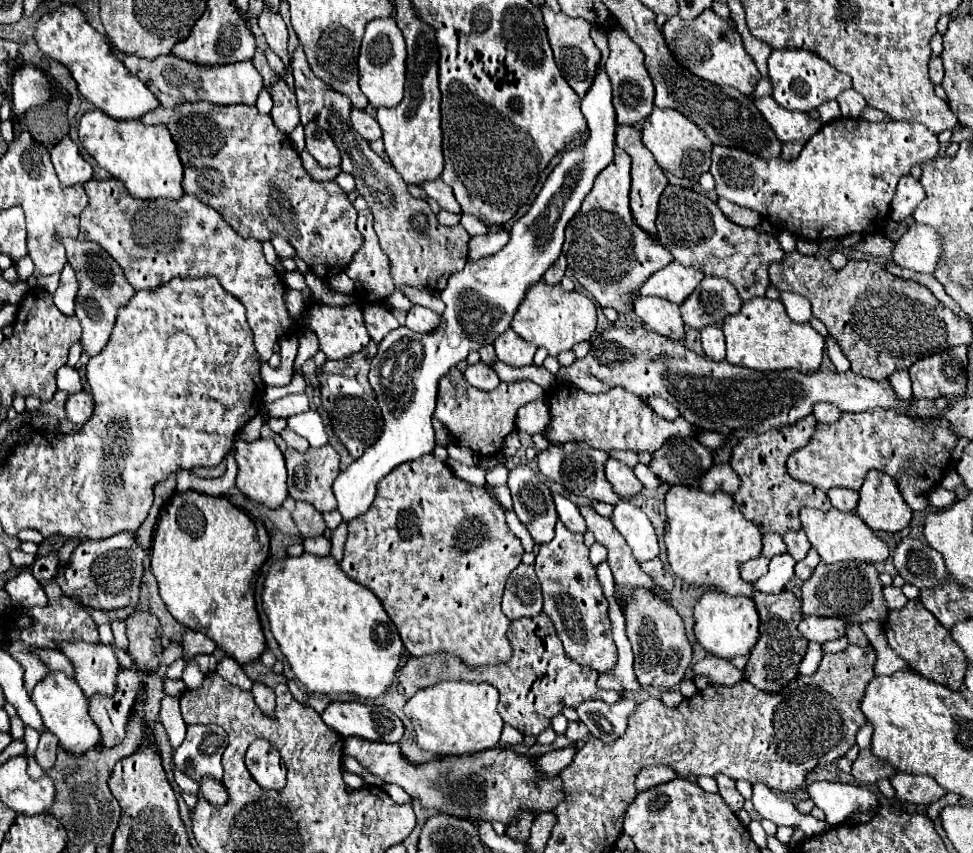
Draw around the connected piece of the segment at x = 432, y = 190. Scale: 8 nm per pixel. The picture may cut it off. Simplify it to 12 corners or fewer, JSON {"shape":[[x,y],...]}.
{"shape":[[440,178],[422,182],[444,210],[462,214],[452,188]]}

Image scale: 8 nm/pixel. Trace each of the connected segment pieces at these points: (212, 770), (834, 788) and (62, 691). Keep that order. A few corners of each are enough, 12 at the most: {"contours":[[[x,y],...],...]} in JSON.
{"contours":[[[188,726],[174,764],[192,780],[222,780],[228,734]],[[812,782],[808,794],[830,826],[878,800],[852,784]],[[50,672],[32,690],[44,726],[74,756],[100,740],[74,678]]]}

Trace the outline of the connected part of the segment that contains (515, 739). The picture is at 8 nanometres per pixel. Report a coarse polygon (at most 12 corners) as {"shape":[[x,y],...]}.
{"shape":[[504,724],[500,744],[522,744],[524,734]]}

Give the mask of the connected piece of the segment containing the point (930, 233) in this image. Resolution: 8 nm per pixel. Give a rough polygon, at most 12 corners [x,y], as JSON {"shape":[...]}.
{"shape":[[912,224],[896,242],[894,262],[934,276],[942,238]]}

